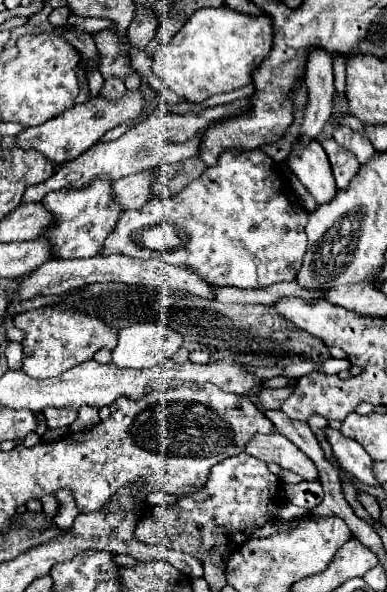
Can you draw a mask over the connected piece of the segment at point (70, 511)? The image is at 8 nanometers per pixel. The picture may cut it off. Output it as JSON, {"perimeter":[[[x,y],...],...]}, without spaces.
{"perimeter":[[[61,490],[61,492],[57,494],[57,500],[59,500],[59,510],[57,510],[53,522],[59,524],[59,528],[69,528],[69,526],[73,526],[73,520],[77,518],[79,512],[77,512],[77,508],[75,508],[75,500],[73,500],[71,492],[69,492],[69,490]]]}

